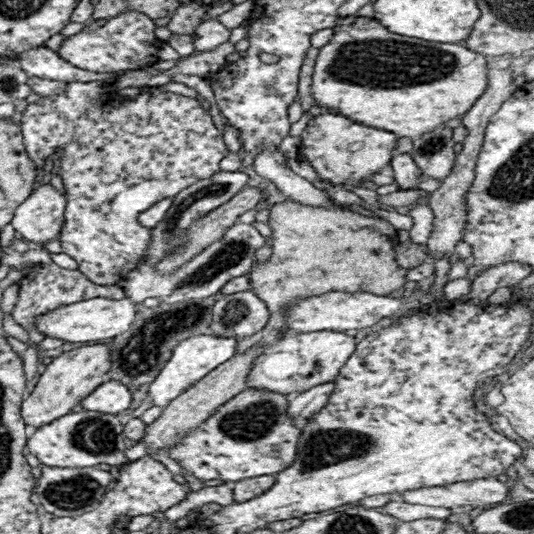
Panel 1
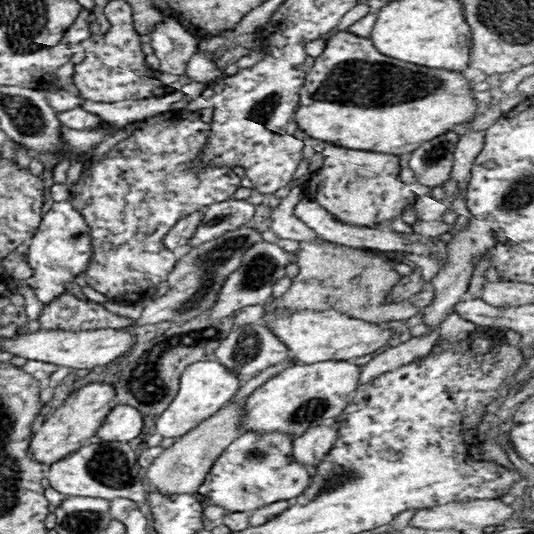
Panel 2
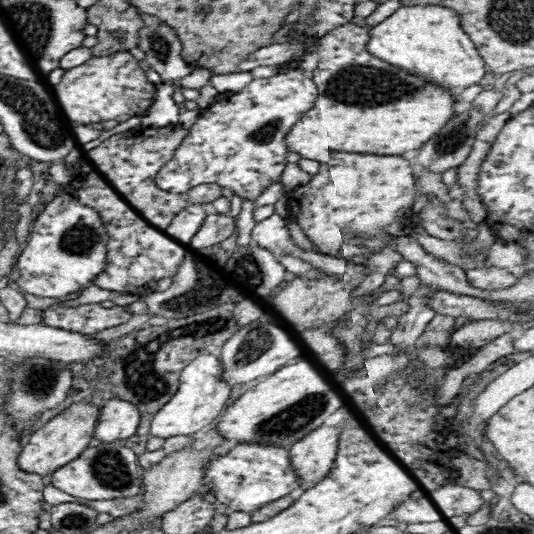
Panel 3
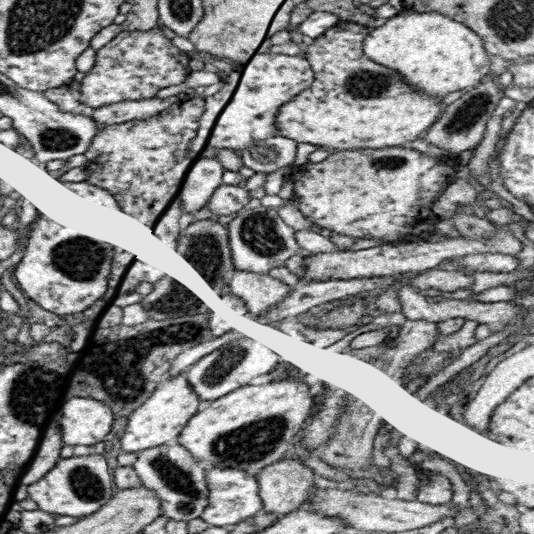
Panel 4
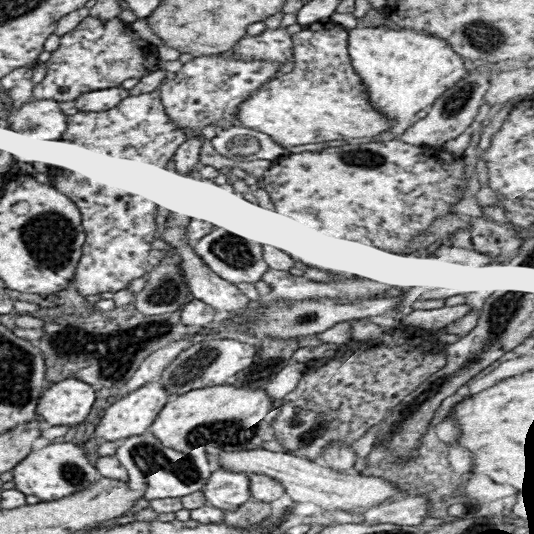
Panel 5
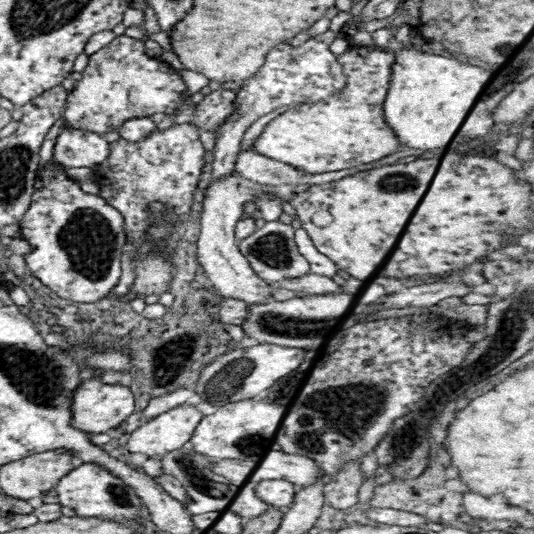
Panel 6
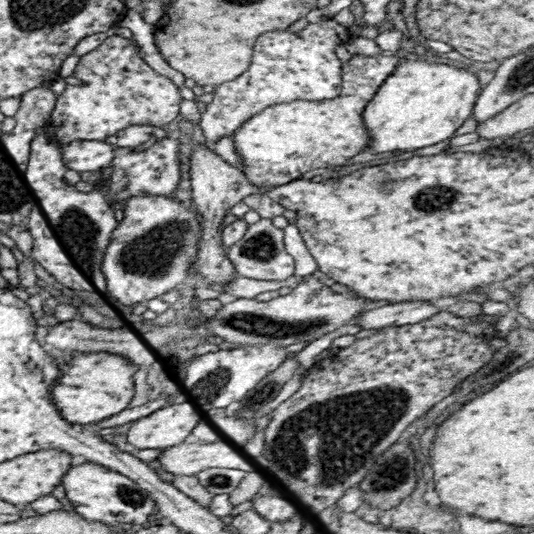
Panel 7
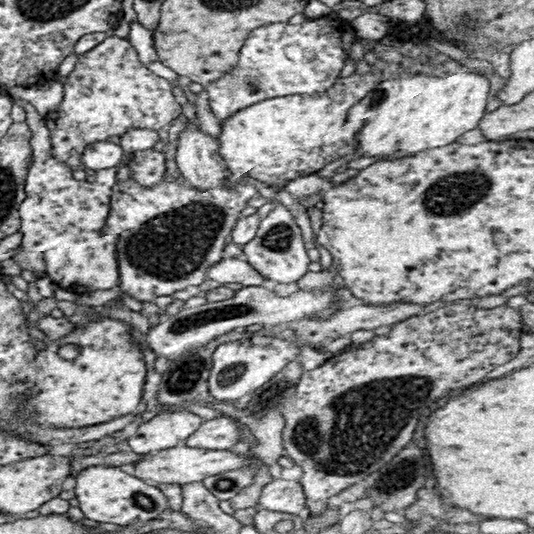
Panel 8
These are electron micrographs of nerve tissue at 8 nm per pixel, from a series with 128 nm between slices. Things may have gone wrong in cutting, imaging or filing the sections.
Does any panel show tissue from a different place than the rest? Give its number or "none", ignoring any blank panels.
none

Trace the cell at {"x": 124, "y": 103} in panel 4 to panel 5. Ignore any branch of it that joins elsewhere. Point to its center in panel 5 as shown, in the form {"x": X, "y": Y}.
{"x": 98, "y": 100}

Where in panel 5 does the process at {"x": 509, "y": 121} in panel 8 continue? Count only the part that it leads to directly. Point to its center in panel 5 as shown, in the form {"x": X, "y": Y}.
{"x": 527, "y": 81}

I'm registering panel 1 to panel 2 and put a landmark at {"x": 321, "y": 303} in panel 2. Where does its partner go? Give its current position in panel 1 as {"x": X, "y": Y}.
{"x": 308, "y": 276}

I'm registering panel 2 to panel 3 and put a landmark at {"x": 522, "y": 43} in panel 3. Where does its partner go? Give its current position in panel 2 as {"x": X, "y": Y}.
{"x": 518, "y": 44}

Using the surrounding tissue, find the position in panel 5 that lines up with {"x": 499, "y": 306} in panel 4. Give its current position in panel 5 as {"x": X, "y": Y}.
{"x": 476, "y": 319}

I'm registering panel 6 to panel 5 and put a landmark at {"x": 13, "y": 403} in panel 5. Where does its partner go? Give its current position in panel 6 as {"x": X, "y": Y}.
{"x": 53, "y": 414}

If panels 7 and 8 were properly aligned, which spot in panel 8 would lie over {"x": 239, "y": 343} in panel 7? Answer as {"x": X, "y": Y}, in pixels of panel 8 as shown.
{"x": 259, "y": 331}

